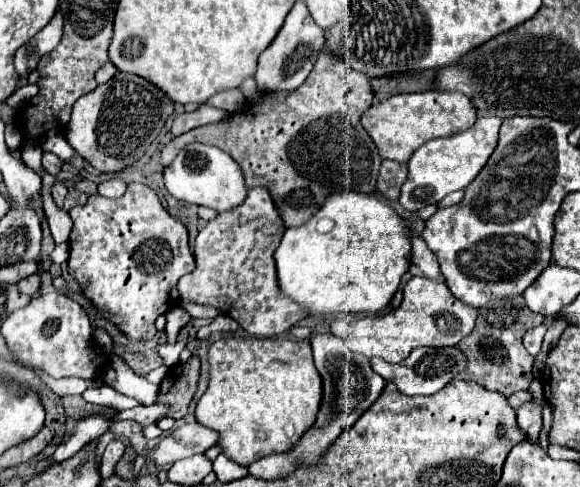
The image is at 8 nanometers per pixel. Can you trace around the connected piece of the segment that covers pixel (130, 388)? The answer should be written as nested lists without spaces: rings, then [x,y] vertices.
[[[114,356],[114,370],[116,370],[116,382],[114,382],[114,388],[120,392],[120,394],[126,394],[126,396],[132,396],[136,398],[140,404],[144,406],[150,406],[156,402],[158,398],[158,386],[150,384],[146,378],[142,376],[136,376],[130,366],[120,358],[120,356]]]

